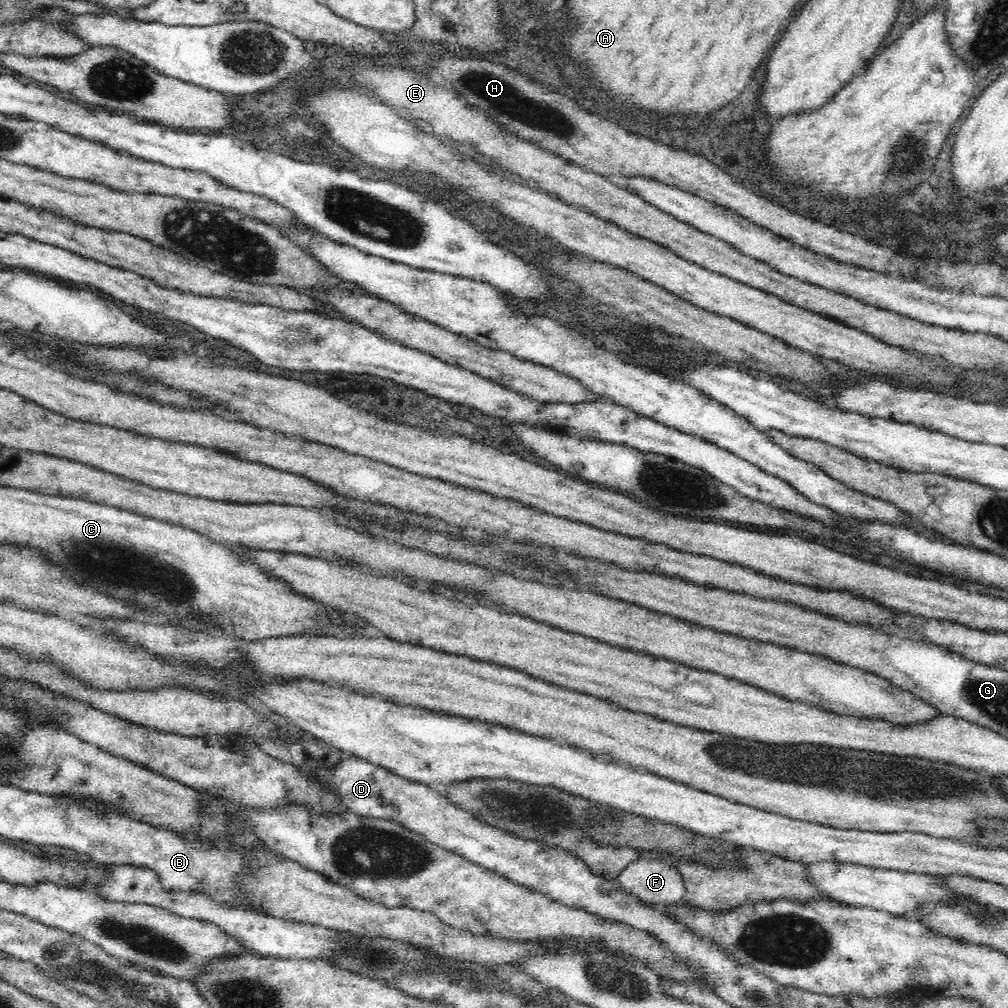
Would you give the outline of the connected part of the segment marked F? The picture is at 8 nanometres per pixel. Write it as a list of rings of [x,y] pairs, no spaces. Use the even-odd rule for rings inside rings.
[[[640,858],[628,864],[616,880],[627,893],[659,908],[685,896],[683,876],[664,859]]]

